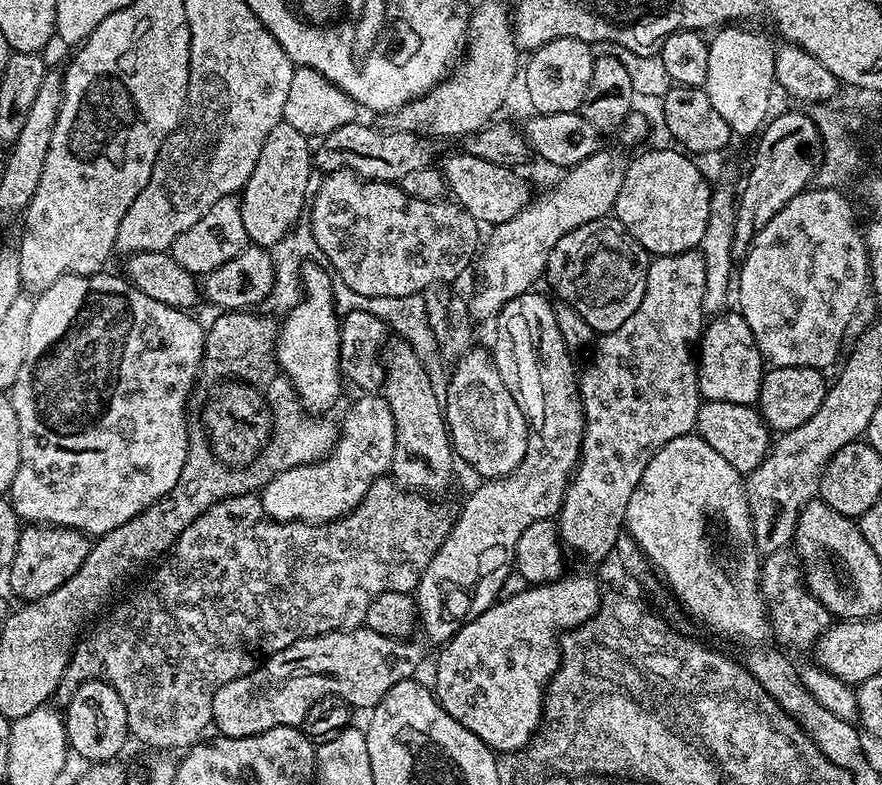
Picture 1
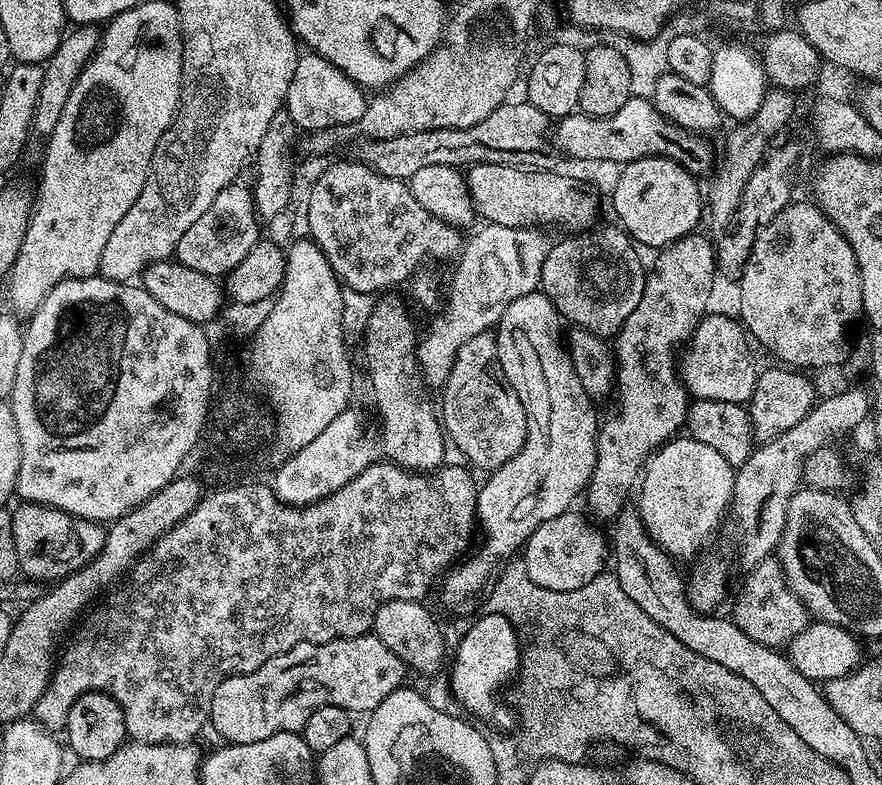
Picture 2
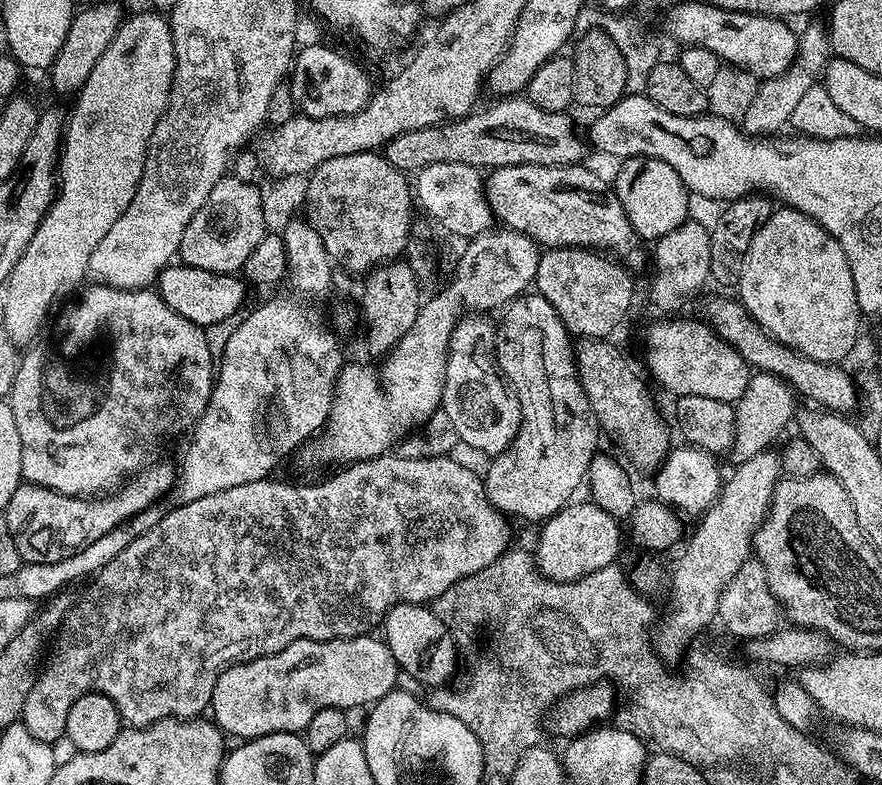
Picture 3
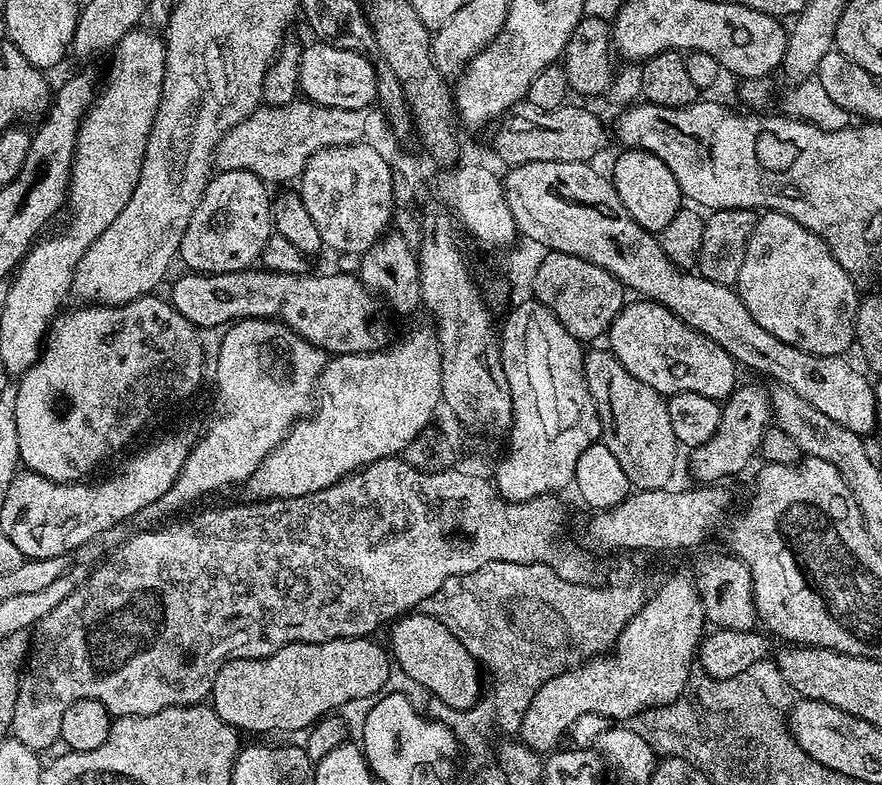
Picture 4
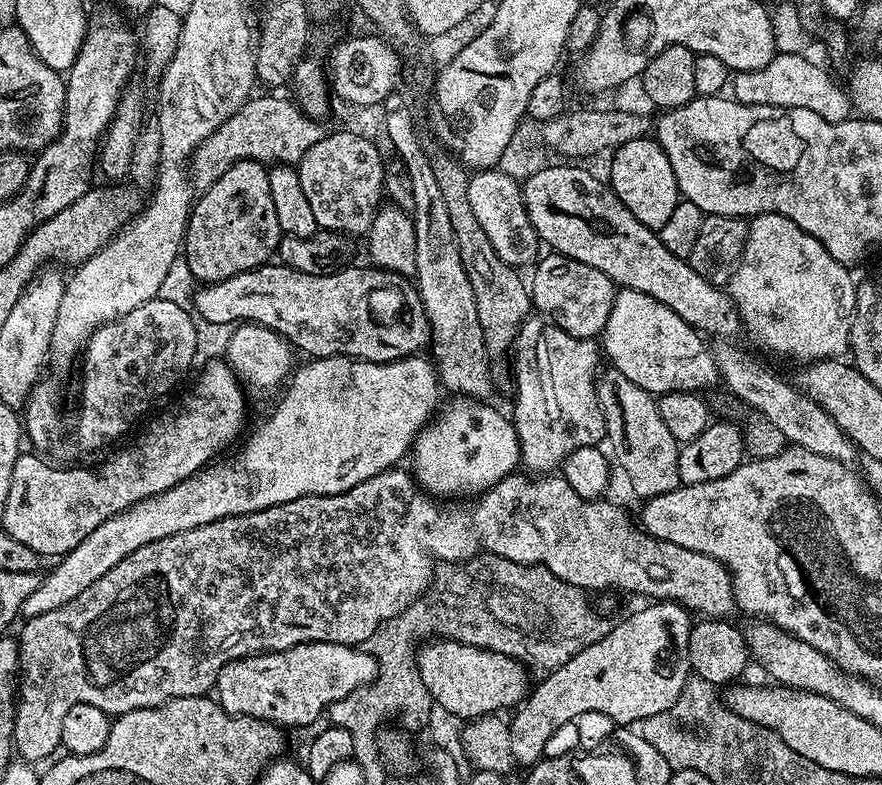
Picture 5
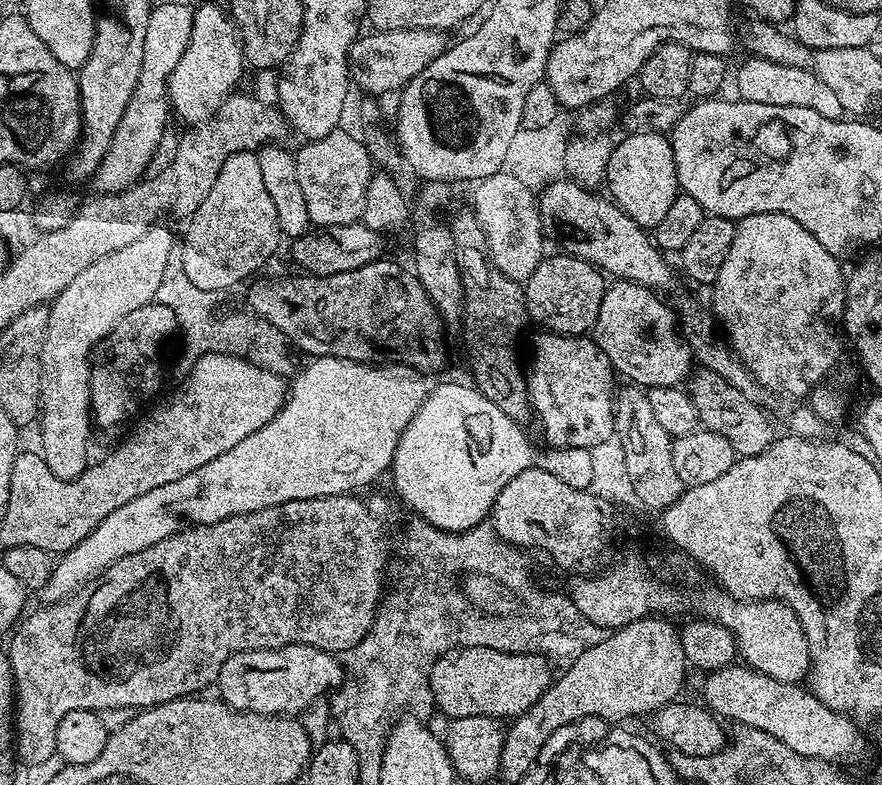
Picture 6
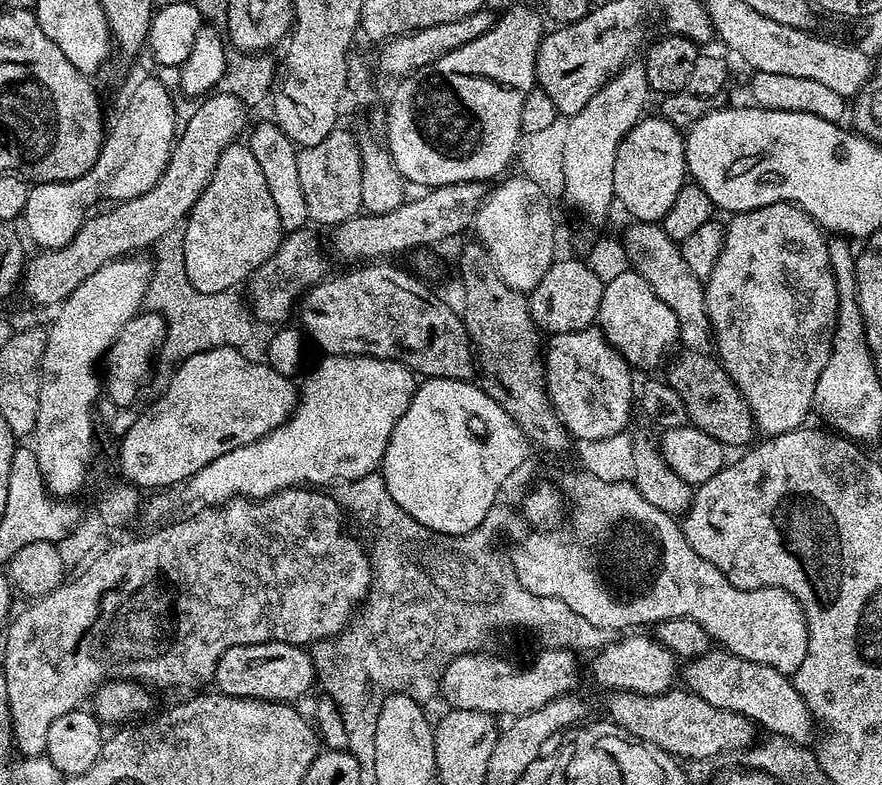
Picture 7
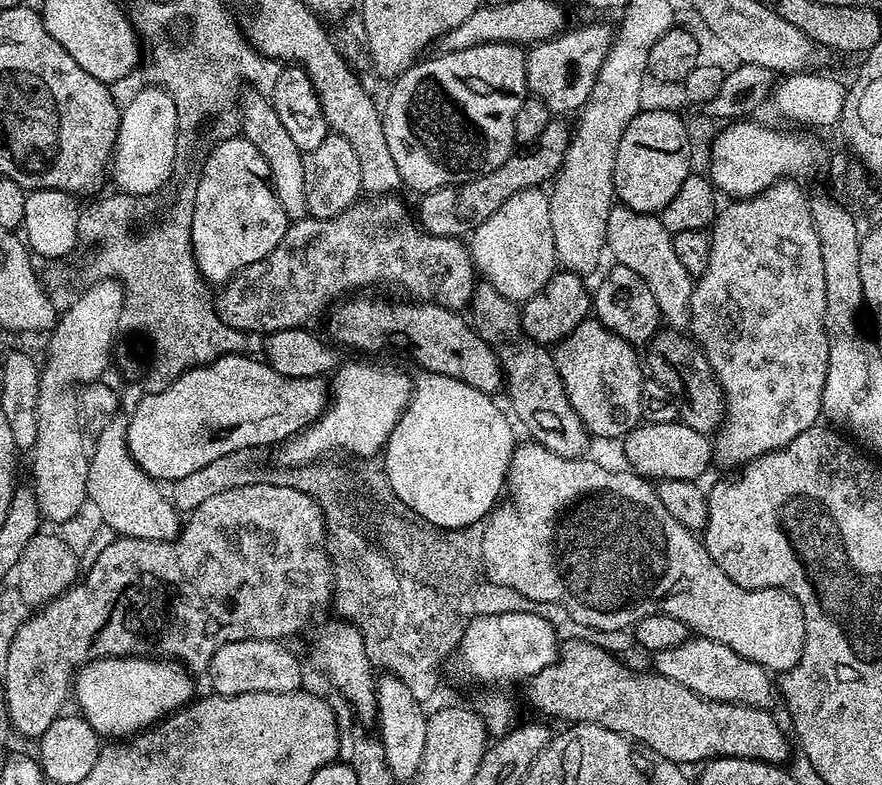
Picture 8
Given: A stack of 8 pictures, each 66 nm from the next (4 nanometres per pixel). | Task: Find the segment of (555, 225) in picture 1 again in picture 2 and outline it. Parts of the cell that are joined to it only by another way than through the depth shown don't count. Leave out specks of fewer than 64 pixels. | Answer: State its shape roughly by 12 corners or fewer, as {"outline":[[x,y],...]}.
{"outline":[[547,231],[467,237],[416,360],[442,386],[475,332],[540,288]]}

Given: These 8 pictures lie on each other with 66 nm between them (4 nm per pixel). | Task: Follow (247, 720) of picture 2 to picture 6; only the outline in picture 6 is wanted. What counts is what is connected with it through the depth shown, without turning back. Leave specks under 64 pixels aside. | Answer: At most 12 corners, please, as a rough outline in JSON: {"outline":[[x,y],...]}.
{"outline":[[305,644],[222,662],[239,712],[295,717],[339,688],[341,661]]}

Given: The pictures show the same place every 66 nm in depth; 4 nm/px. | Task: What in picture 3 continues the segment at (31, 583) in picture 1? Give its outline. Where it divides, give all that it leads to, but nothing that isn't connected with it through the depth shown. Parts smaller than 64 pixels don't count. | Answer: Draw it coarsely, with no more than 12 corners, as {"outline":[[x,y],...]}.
{"outline":[[173,465],[99,498],[21,483],[2,514],[25,564],[61,562],[163,501]]}

